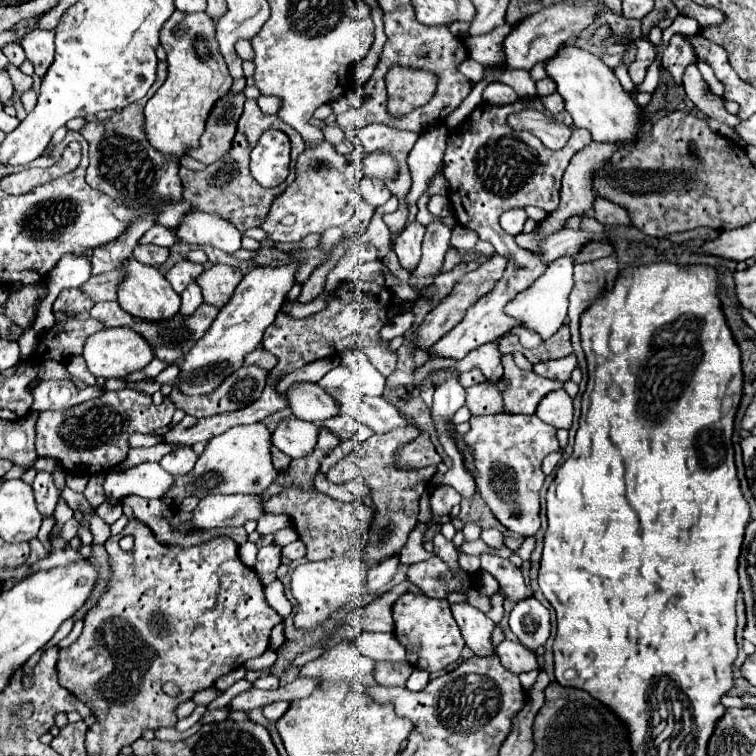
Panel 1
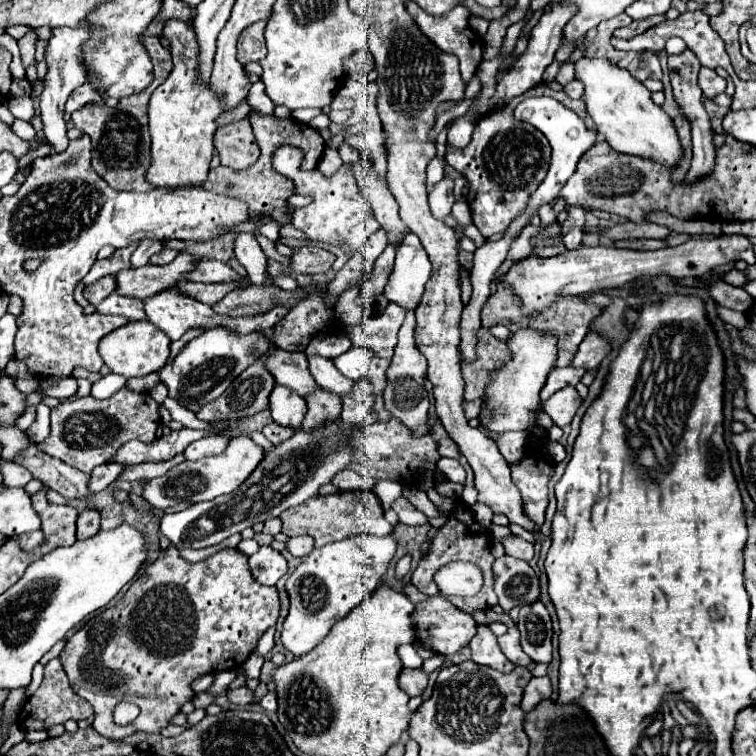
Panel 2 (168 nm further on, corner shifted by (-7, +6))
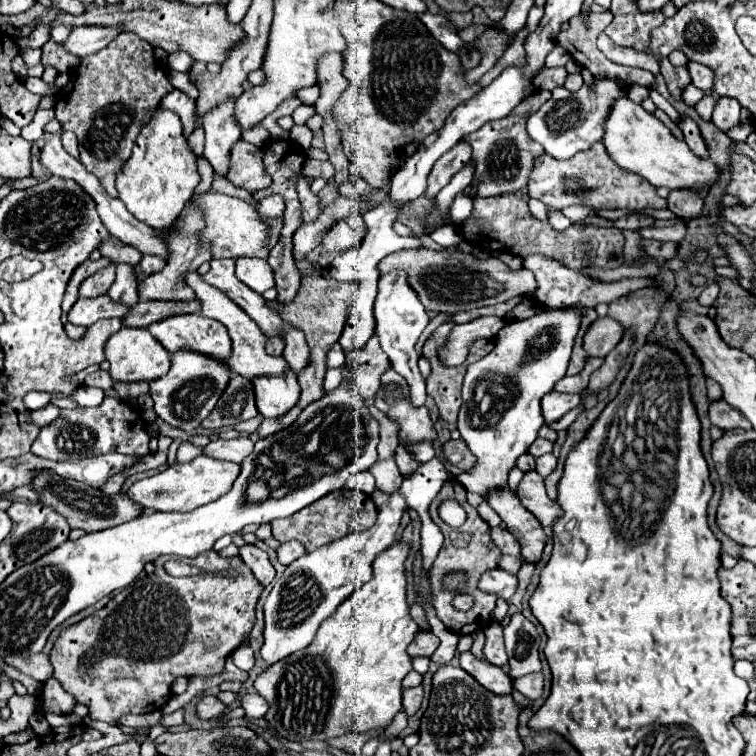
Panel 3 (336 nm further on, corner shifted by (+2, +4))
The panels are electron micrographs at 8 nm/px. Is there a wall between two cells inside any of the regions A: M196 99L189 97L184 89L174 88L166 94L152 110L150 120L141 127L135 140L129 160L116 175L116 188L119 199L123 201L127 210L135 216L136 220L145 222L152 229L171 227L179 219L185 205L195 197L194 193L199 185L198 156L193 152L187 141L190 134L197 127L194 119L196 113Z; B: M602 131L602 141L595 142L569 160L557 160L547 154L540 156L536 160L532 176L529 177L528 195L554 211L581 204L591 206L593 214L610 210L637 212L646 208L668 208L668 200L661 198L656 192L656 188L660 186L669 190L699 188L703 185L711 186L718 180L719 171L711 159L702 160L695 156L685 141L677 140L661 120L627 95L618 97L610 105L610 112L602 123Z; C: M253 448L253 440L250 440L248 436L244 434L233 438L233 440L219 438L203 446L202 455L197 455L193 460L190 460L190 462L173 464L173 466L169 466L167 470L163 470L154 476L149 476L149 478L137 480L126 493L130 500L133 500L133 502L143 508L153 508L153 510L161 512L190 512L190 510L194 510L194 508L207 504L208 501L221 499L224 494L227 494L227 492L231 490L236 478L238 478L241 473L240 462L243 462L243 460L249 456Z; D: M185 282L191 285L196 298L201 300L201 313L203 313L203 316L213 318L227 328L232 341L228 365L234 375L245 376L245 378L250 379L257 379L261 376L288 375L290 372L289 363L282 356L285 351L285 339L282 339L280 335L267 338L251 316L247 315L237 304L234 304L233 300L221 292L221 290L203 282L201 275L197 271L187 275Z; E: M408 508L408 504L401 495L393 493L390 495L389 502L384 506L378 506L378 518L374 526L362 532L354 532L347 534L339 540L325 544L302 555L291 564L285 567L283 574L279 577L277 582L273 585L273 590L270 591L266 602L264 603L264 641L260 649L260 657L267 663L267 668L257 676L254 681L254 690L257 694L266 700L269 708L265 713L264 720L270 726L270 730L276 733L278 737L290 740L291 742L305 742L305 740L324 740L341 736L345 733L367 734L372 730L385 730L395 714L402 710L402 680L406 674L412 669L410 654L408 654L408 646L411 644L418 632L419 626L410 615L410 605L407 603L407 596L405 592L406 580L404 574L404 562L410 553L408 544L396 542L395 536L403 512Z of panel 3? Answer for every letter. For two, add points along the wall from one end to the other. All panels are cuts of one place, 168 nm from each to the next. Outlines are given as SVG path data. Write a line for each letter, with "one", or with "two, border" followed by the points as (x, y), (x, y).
A: two, border (160, 104), (162, 107), (174, 111), (179, 116), (183, 133), (187, 137)
B: two, border (602, 140), (605, 151), (619, 166), (639, 173), (655, 189)
C: two, border (202, 455), (221, 459), (239, 463)
D: two, border (267, 338), (264, 349), (270, 355), (281, 356)
E: two, border (395, 540), (372, 562), (371, 577), (316, 629), (314, 637), (305, 647), (268, 665)

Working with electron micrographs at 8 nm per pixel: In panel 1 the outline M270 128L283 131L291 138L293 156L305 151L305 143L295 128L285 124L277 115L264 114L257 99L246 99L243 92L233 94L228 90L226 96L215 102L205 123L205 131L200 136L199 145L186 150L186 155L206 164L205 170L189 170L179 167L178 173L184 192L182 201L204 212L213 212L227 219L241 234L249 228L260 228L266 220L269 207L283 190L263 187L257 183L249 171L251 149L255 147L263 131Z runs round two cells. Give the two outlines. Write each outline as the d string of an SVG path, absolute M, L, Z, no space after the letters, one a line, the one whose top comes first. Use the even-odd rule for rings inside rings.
M228 90L228 94L222 96L222 99L217 100L208 115L199 145L188 148L186 155L206 165L222 159L231 148L245 101L244 91L233 94L231 90Z
M246 99L231 148L226 152L226 155L223 155L222 159L208 164L205 170L199 170L198 172L179 167L178 173L184 189L182 201L186 201L191 207L198 210L213 212L222 216L222 218L231 222L237 230L241 231L241 234L249 228L260 228L266 220L273 199L283 192L278 188L261 186L249 171L251 149L255 147L263 131L270 128L283 131L288 138L291 138L290 146L293 146L293 156L295 158L305 151L306 145L298 130L285 124L277 115L264 114L257 104L257 99Z

